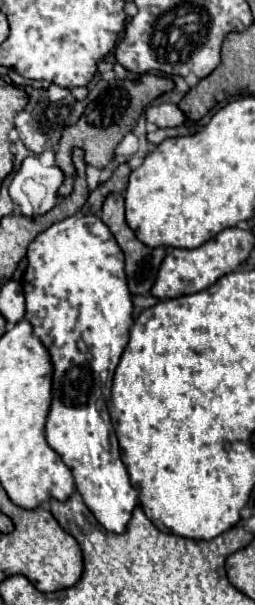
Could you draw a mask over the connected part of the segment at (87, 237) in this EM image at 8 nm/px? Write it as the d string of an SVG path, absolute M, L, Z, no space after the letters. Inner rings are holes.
M74 214L66 220L52 224L48 230L38 234L36 240L32 240L32 244L28 246L28 268L22 284L26 294L24 318L32 322L34 334L48 348L54 364L54 400L46 420L48 444L72 470L76 490L82 494L82 500L94 514L94 518L108 532L122 534L126 530L134 506L140 504L138 492L132 488L128 472L120 458L120 446L114 434L112 418L112 376L128 344L128 332L132 326L132 296L128 292L122 248L116 244L116 238L102 222L100 214ZM78 340L84 340L88 348L86 352L80 352L76 348Z

